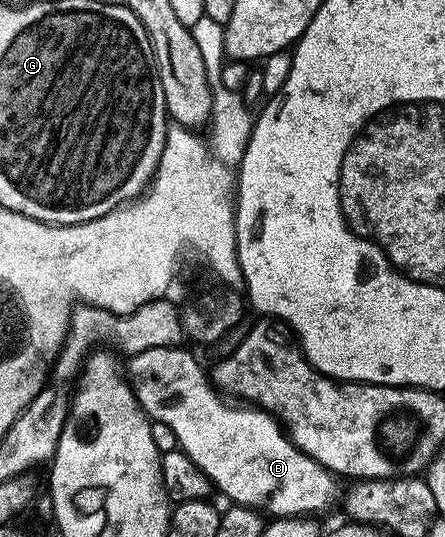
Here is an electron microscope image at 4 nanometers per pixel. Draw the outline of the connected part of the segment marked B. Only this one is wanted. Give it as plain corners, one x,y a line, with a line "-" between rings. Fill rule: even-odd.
146,348
146,352
127,359
126,374
140,407
153,422
170,427
177,447
194,460
213,487
229,498
229,503
264,508
268,502
272,516
315,515
315,510
322,509
332,498
334,478
330,471
302,453
272,415
240,404
227,406
210,385
206,370
184,349

